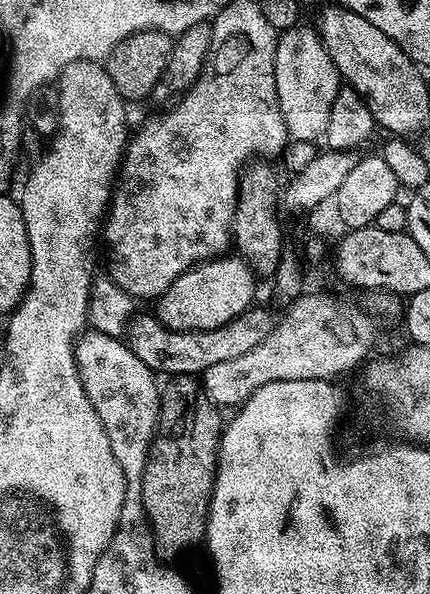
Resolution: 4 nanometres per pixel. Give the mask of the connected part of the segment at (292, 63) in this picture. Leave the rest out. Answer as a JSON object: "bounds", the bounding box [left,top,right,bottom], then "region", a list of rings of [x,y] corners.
{"bounds":[275,25,341,141],"region":[[[300,25],[282,32],[275,41],[275,76],[277,77],[277,101],[281,105],[281,117],[285,117],[288,136],[292,140],[319,141],[323,139],[325,129],[329,125],[329,109],[333,109],[333,100],[341,86],[339,70],[333,65],[333,57],[323,44],[314,26]]]}

